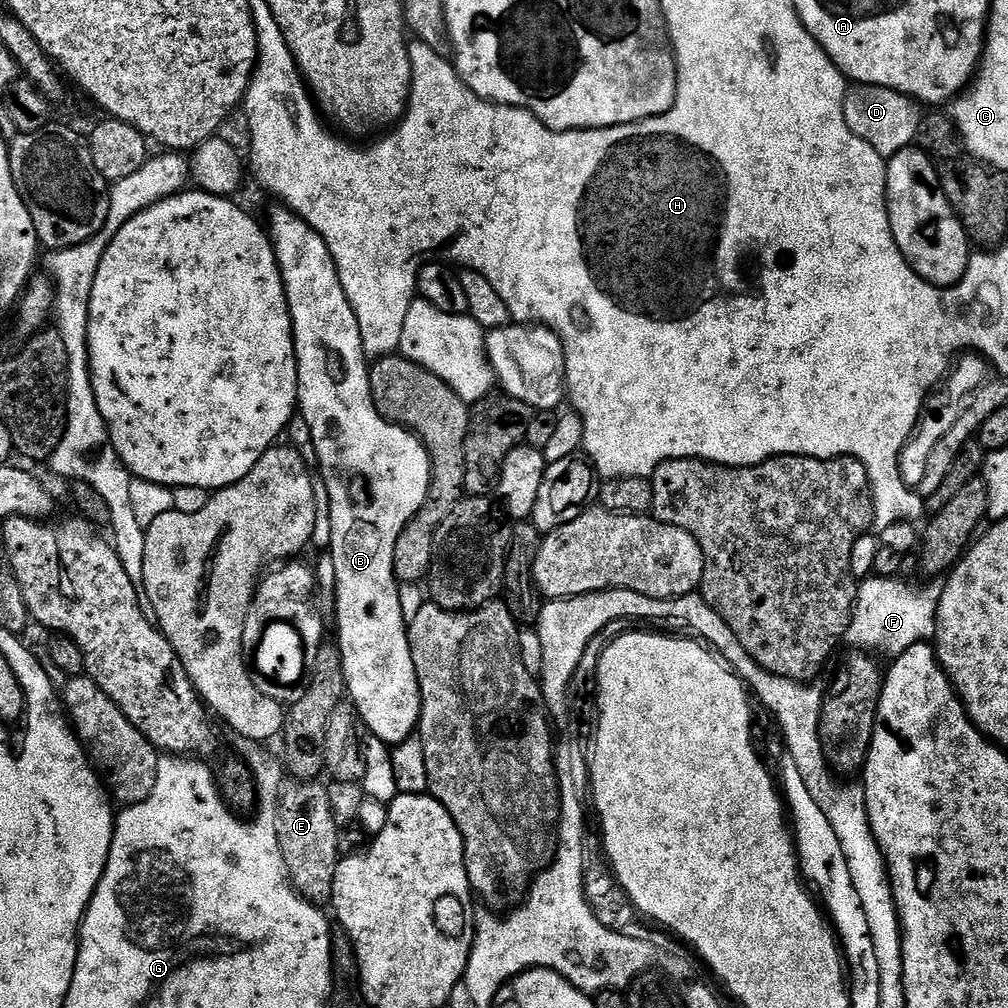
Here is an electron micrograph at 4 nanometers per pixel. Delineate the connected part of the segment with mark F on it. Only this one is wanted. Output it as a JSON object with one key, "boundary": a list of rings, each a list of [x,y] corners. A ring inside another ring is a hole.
{"boundary":[[[900,578],[873,579],[859,585],[856,612],[852,616],[847,643],[852,643],[856,650],[876,650],[888,655],[888,658],[895,658],[912,645],[931,641],[936,635],[941,585],[928,584],[925,588],[919,588],[916,584],[903,584]]]}

